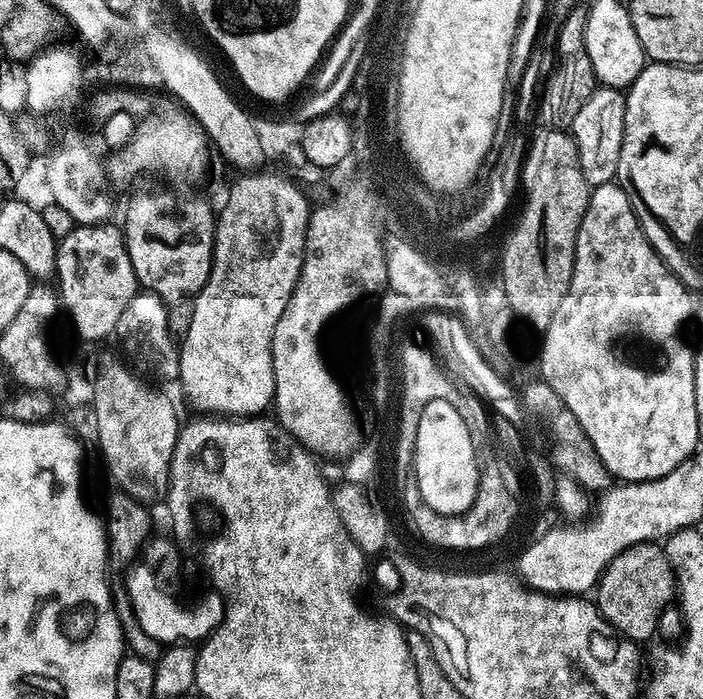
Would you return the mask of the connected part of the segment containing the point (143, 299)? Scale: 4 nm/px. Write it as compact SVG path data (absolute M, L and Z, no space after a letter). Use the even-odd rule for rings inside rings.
M147 290L137 291L136 295L130 298L126 310L122 310L122 318L118 318L114 333L115 339L120 339L125 354L129 356L124 355L130 361L131 367L156 382L176 382L180 379L180 349L177 337L170 334L168 309L169 305L154 293Z

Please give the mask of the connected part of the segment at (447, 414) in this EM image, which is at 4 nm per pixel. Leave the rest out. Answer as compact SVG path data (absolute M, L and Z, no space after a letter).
M430 400L419 419L417 446L412 456L414 473L417 478L418 488L426 506L437 511L441 516L457 516L467 511L475 500L475 494L479 489L480 466L478 452L471 445L470 433L462 422L462 414L450 406L445 400Z

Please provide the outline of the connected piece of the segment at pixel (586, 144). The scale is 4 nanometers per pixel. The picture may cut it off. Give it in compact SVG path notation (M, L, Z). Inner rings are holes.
M598 86L578 110L570 129L578 150L578 162L590 186L610 184L616 180L618 154L622 154L622 134L626 118L626 96L621 89Z

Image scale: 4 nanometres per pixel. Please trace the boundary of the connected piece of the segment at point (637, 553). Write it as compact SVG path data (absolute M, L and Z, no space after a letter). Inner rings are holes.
M648 541L635 544L613 558L597 581L594 603L613 631L625 639L641 642L657 633L658 618L675 594L675 576L663 547Z

